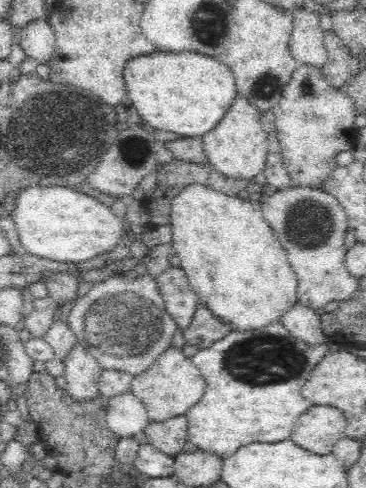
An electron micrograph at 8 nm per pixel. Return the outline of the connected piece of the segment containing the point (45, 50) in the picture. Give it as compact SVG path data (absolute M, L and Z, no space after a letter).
M34 20L21 29L20 44L27 57L47 64L55 53L55 35L49 20Z

